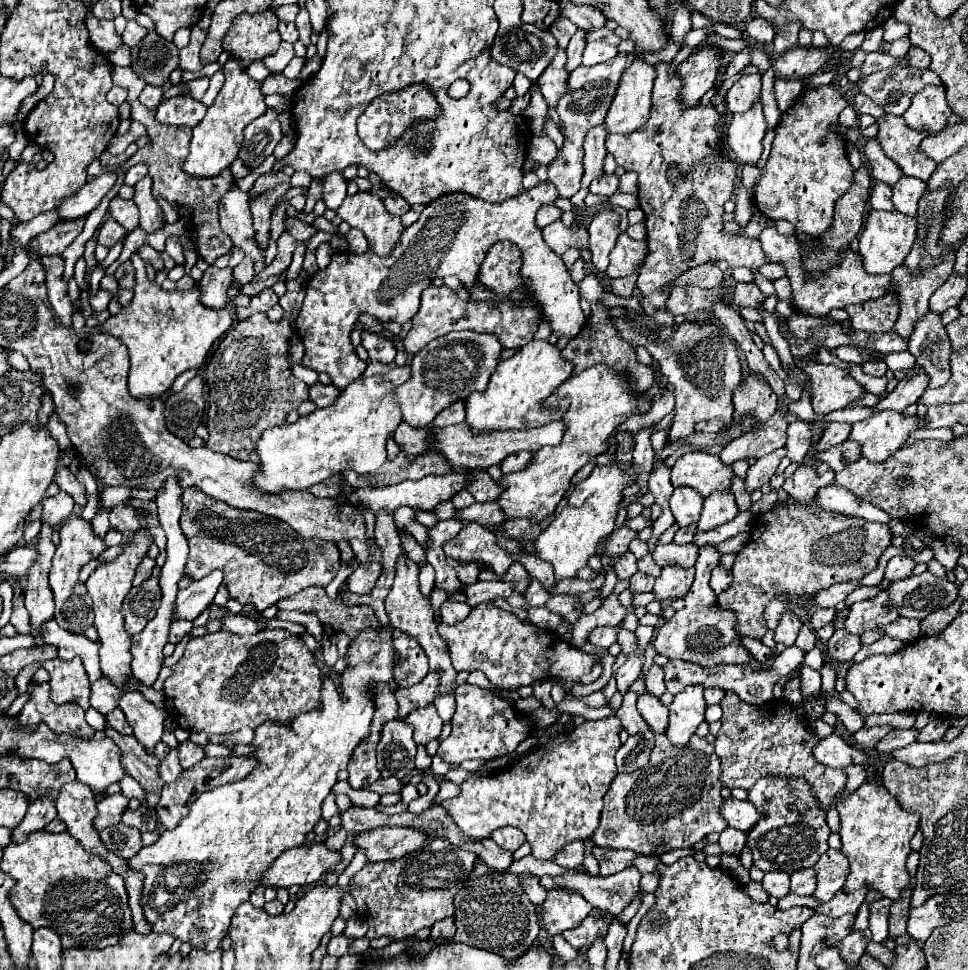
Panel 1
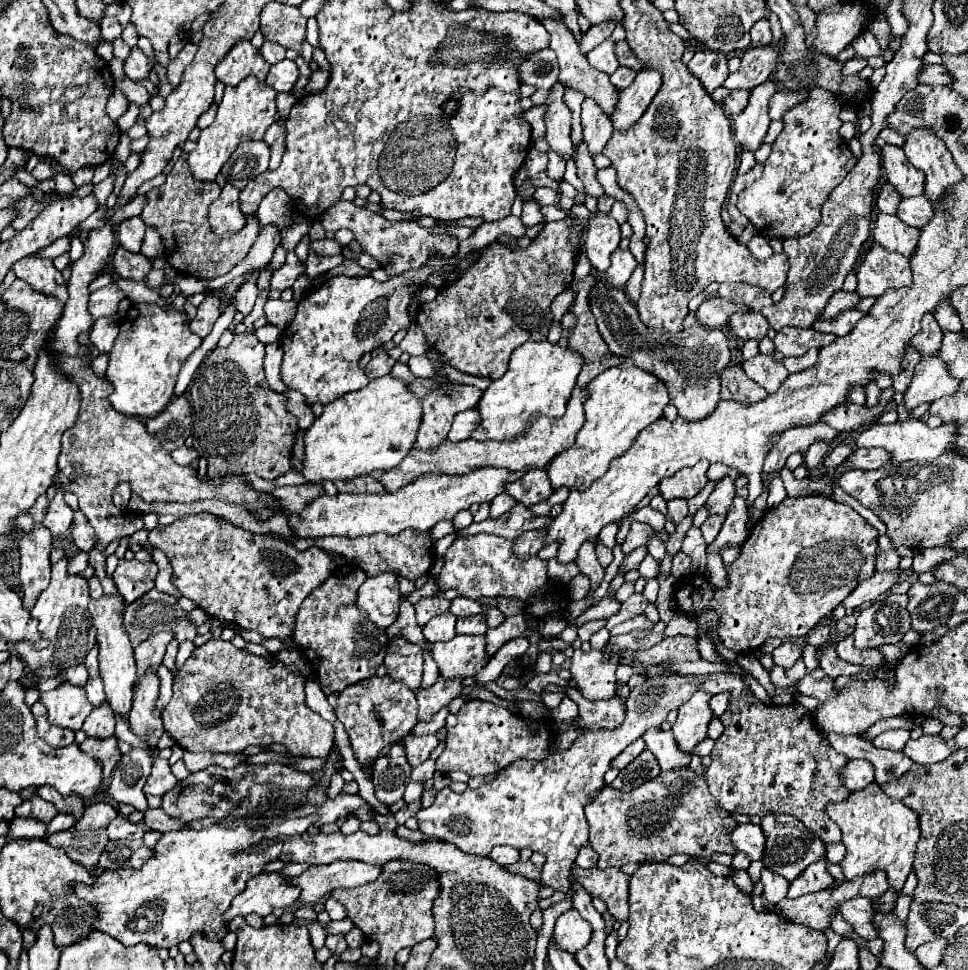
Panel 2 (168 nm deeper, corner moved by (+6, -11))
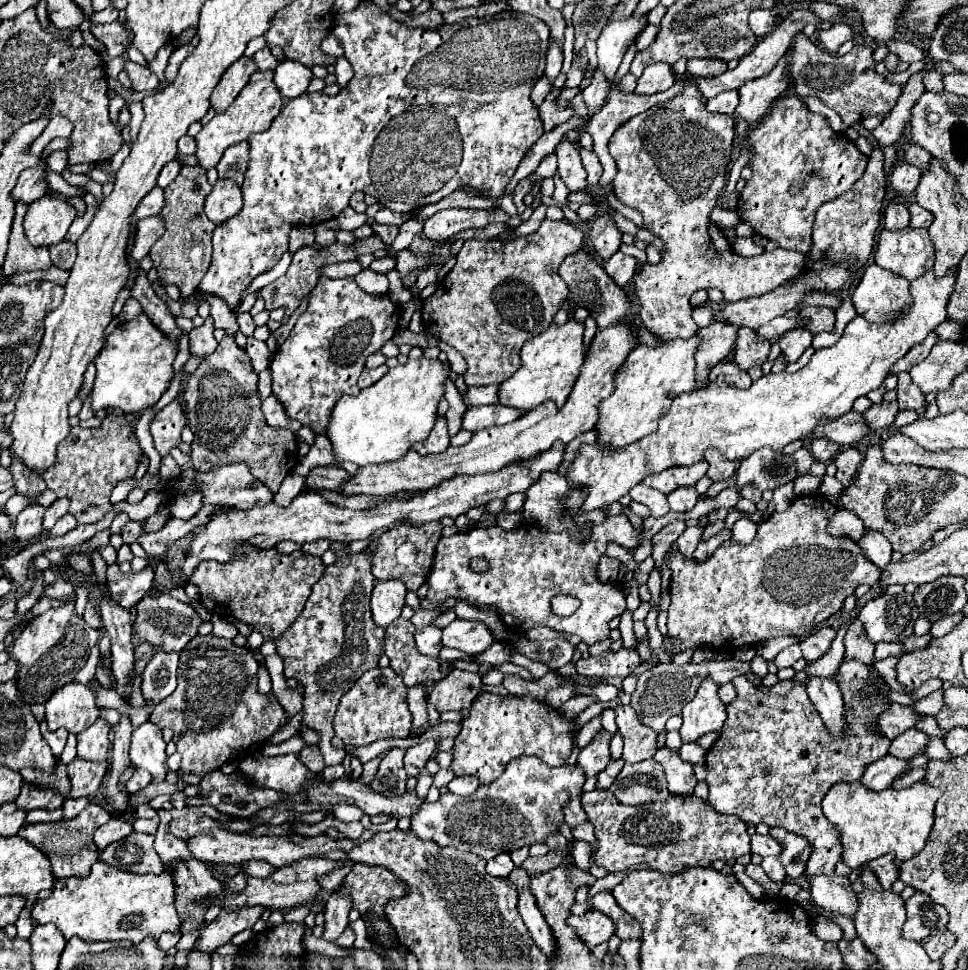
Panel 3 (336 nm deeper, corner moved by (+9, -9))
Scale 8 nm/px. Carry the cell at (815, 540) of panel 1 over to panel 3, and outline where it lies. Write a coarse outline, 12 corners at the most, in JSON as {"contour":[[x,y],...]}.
{"contour":[[824,494],[670,558],[668,634],[806,638],[880,568]]}

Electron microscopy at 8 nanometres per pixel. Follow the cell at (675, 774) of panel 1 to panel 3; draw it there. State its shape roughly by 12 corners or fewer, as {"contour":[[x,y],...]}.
{"contour":[[582,794],[594,864],[664,874],[750,852],[706,798],[624,806]]}

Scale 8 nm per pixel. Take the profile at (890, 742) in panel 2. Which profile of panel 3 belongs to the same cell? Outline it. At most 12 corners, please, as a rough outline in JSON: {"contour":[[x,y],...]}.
{"contour":[[916,728],[896,736],[890,754],[910,758],[924,752],[928,736]]}

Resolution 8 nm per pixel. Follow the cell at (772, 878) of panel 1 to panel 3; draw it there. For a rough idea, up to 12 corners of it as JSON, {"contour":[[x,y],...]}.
{"contour":[[776,856],[764,858],[762,868],[772,882],[784,884],[786,870]]}

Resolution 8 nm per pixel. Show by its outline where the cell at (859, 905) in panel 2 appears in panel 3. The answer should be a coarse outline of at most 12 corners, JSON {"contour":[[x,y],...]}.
{"contour":[[812,876],[812,900],[848,918],[856,894],[846,876]]}

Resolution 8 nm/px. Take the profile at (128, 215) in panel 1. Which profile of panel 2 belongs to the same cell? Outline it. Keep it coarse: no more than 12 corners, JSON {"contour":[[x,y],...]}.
{"contour":[[141,218],[117,226],[117,240],[129,252],[139,252],[145,238]]}

